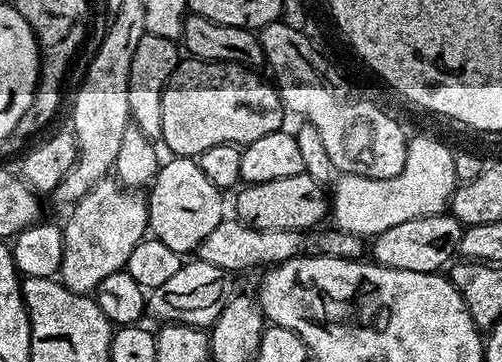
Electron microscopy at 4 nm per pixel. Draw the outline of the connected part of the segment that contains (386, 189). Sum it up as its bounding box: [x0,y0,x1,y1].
[333,136,456,238]

